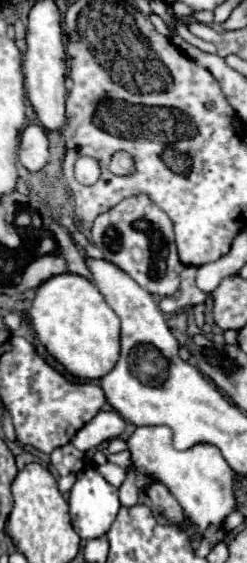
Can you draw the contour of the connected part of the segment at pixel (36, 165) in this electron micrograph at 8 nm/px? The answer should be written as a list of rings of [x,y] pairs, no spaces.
[[[28,125],[20,135],[20,163],[28,171],[40,171],[48,161],[48,137],[40,125]]]

